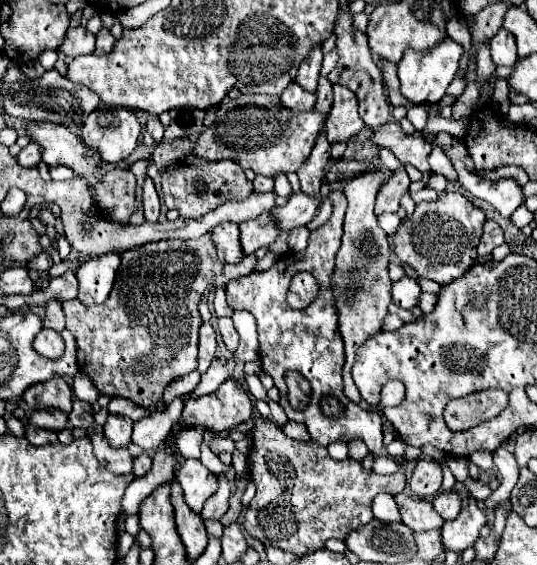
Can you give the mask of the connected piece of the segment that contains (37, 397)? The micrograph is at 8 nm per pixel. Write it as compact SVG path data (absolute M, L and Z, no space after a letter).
M54 375L52 379L48 379L44 383L32 385L30 389L26 389L26 393L22 397L30 409L58 407L66 413L70 413L70 409L72 409L72 389L60 375Z

